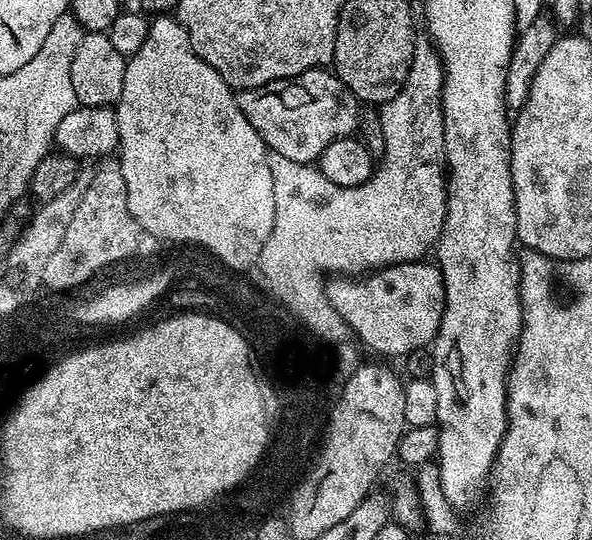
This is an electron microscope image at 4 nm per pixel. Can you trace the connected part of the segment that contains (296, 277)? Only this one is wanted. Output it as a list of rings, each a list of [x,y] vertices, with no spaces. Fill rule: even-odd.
[[[419,32],[415,36],[415,47],[413,48],[413,60],[409,68],[409,76],[405,76],[405,84],[393,100],[382,103],[379,119],[385,128],[385,152],[378,159],[377,169],[373,177],[365,184],[353,188],[341,188],[329,180],[318,168],[311,164],[304,164],[297,160],[285,160],[285,156],[268,153],[269,172],[273,172],[273,200],[275,201],[275,223],[273,224],[273,236],[267,243],[266,253],[263,254],[263,269],[267,271],[270,279],[268,287],[285,305],[288,306],[292,315],[302,315],[310,327],[335,328],[335,313],[328,309],[327,301],[324,301],[320,293],[320,278],[317,277],[318,270],[323,272],[374,272],[383,269],[384,266],[396,266],[402,262],[418,262],[428,257],[427,249],[438,243],[445,216],[447,215],[447,153],[445,152],[445,128],[443,127],[443,63],[439,61],[439,52],[435,49],[430,37],[426,33]]]

